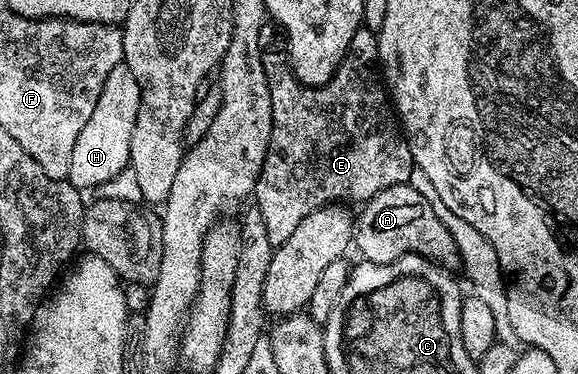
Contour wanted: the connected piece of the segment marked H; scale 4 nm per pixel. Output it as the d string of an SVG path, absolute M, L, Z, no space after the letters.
M118 63L110 71L109 77L105 77L101 97L97 97L97 106L73 145L73 161L69 161L67 179L74 187L96 189L107 181L113 181L129 167L129 141L133 141L133 125L137 125L137 109L140 105L141 89L137 85L137 77L133 77L126 63Z

